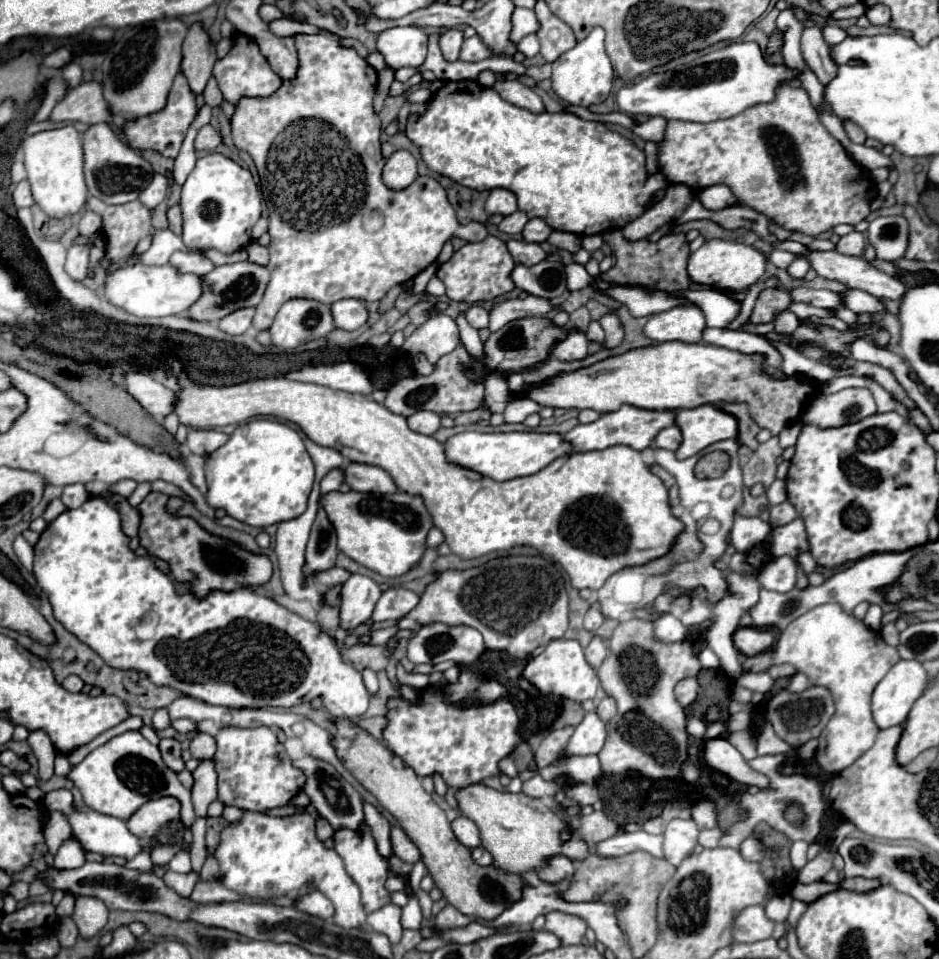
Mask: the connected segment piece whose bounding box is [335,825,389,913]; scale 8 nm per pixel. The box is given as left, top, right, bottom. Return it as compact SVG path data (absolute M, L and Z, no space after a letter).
M367 825L359 827L359 831L349 831L349 829L341 829L335 833L335 851L341 855L343 863L345 863L345 871L347 875L359 885L361 891L361 903L365 907L367 913L381 909L383 905L389 903L389 893L385 889L385 879L389 875L389 865L387 861L377 853L375 847L375 839L369 831Z

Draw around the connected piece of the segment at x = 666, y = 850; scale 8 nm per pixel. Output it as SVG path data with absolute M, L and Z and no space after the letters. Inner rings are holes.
M673 819L665 827L663 855L671 865L679 865L687 855L693 853L699 837L699 827L695 821Z

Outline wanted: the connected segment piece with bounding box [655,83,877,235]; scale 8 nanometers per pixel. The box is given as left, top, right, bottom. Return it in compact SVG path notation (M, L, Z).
M781 83L775 89L775 99L771 103L753 105L729 119L713 123L667 121L665 137L655 145L659 171L671 185L687 185L693 193L699 193L711 185L723 183L743 205L767 215L787 231L819 235L839 223L857 225L869 215L869 201L877 195L875 185L867 177L865 169L859 167L841 147L841 143L823 127L807 97L807 91L789 83Z

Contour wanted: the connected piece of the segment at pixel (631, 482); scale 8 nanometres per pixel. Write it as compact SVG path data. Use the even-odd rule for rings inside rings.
M167 359L173 375L177 375L183 391L177 395L177 415L179 421L193 429L213 429L225 425L237 425L257 415L273 415L277 419L291 421L301 427L301 431L315 441L317 445L337 449L345 455L347 461L377 465L385 469L399 491L421 495L433 517L433 525L445 533L445 541L451 551L461 559L477 559L493 551L509 551L517 545L535 547L541 555L551 557L559 563L571 579L575 589L589 587L597 591L613 573L623 567L641 565L655 557L661 557L669 551L677 533L681 533L683 523L673 517L667 489L657 475L643 465L641 453L623 445L613 449L593 451L593 453L575 453L555 459L551 465L529 477L517 477L511 481L497 483L489 477L461 469L447 463L445 449L439 441L429 435L415 433L407 427L407 419L395 413L389 413L385 405L373 401L371 397L361 397L359 393L335 391L315 383L291 381L285 377L257 379L247 381L245 385L231 387L203 387L193 383L177 359Z

